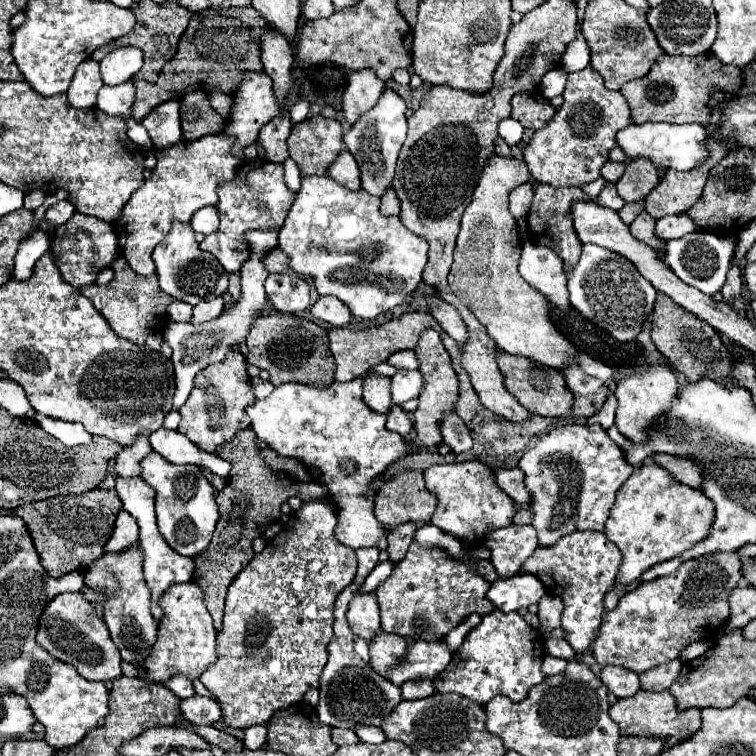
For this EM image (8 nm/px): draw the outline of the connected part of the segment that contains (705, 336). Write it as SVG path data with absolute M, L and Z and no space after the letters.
M658 291L656 307L650 315L650 331L652 341L656 349L666 357L666 361L682 375L686 375L688 381L696 381L702 377L708 377L712 381L728 385L730 379L730 365L734 359L726 351L720 333L714 331L706 321L694 317L690 311L682 309L678 303L674 303L670 297L666 297L662 291Z

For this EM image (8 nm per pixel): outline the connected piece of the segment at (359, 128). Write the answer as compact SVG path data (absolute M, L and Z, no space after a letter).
M384 89L378 99L378 103L366 111L352 127L350 131L344 135L344 145L348 147L348 151L354 155L360 173L362 173L362 189L366 189L372 195L382 195L384 189L388 189L392 185L392 177L394 177L394 167L398 161L398 153L402 143L406 141L408 133L408 125L406 125L406 103L404 99L392 91L392 89Z

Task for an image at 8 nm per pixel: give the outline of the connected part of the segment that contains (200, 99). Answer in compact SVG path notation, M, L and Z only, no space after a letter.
M198 89L186 93L180 101L180 119L184 141L196 141L210 133L220 133L226 121L218 115L218 111L210 105L208 95Z

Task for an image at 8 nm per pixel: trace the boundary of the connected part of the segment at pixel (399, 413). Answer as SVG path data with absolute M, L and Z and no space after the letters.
M398 405L390 407L390 411L388 411L388 423L386 425L388 425L390 431L396 431L400 435L408 435L412 431L412 419L410 419L410 415L404 413Z

